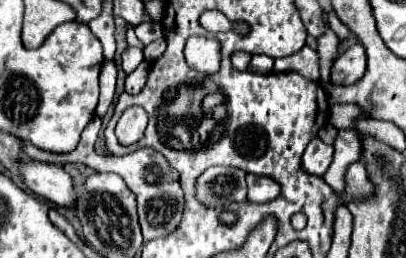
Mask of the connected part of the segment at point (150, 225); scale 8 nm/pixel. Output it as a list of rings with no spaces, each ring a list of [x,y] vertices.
[[[23,141],[25,147],[25,155],[27,157],[39,157],[43,163],[57,163],[57,165],[65,165],[65,163],[83,163],[89,165],[95,171],[107,171],[107,173],[117,173],[123,177],[123,181],[129,185],[129,189],[137,195],[137,207],[139,207],[139,223],[143,229],[143,237],[145,239],[157,239],[163,237],[171,231],[175,231],[175,227],[181,223],[183,217],[183,209],[185,209],[185,199],[183,199],[183,189],[179,185],[179,175],[175,177],[173,167],[169,165],[169,161],[155,149],[137,149],[129,155],[123,157],[115,157],[115,155],[97,155],[93,151],[91,145],[77,145],[75,151],[71,153],[49,153],[49,151],[41,151],[37,147],[33,147],[31,143]]]

